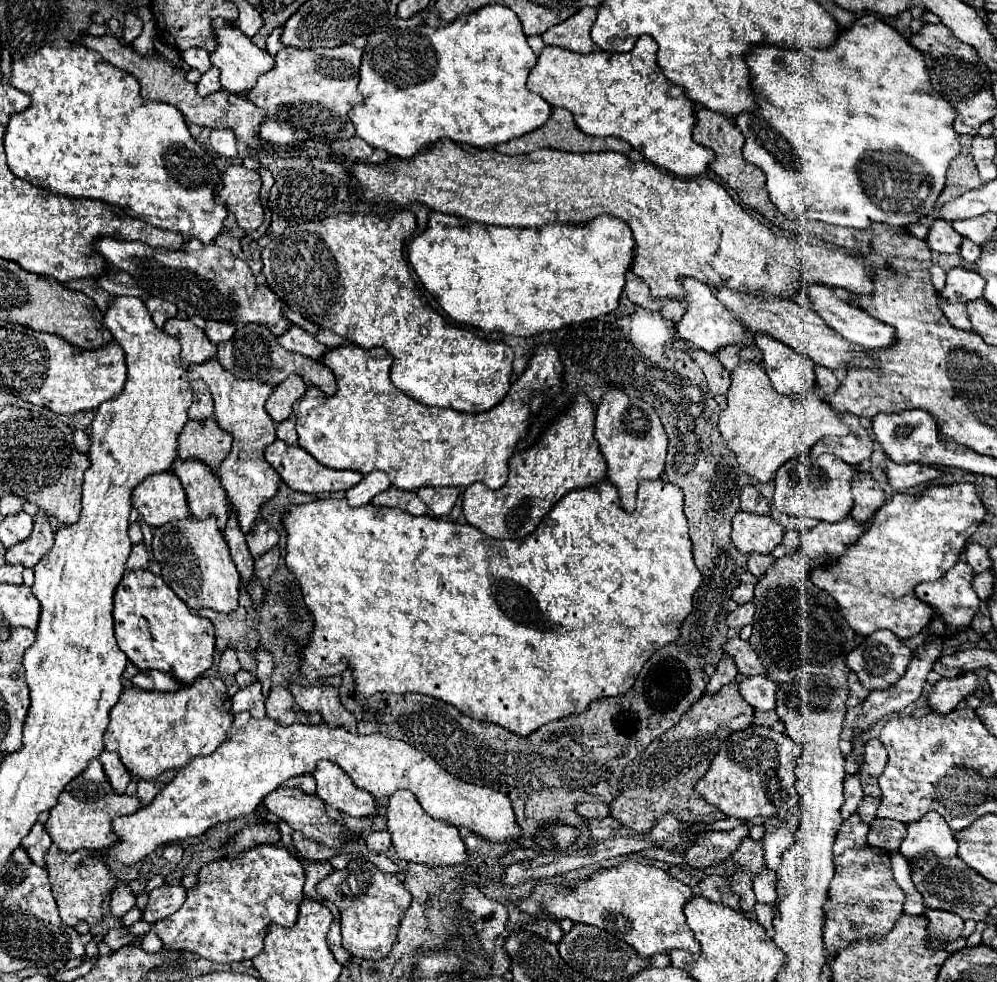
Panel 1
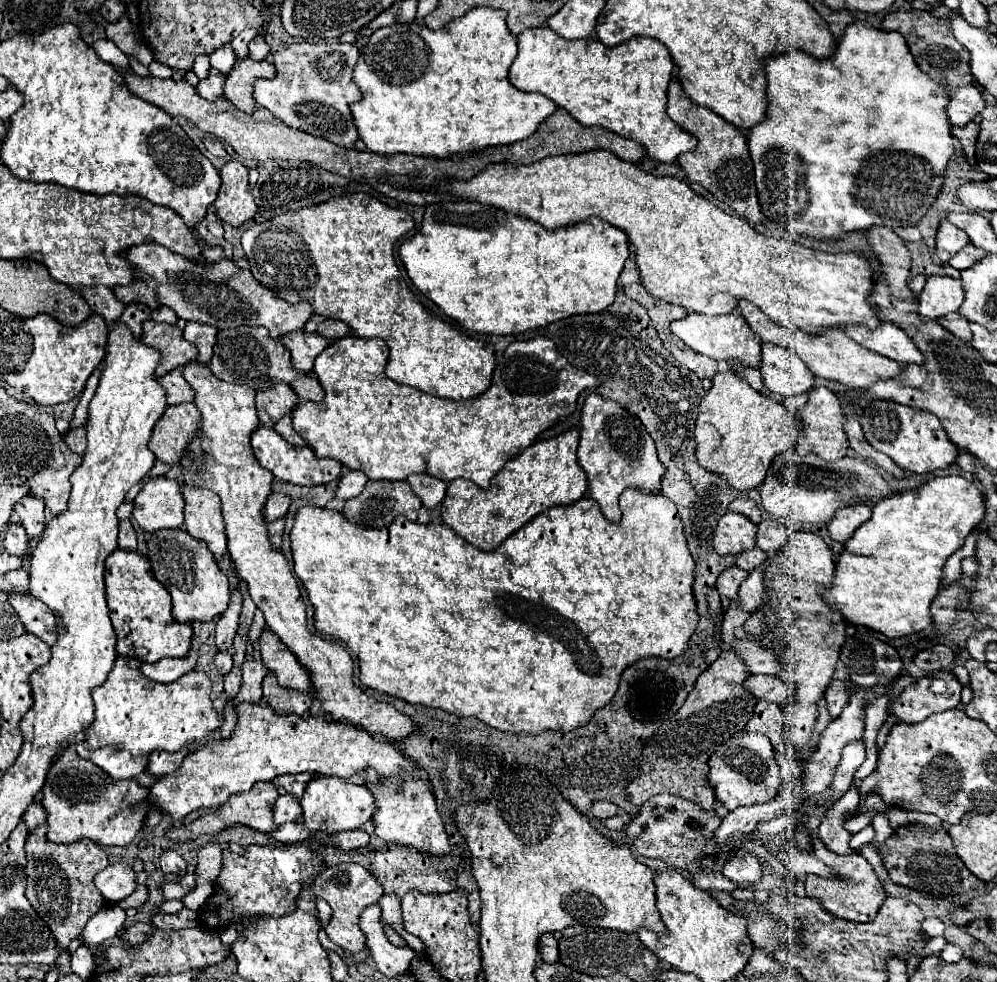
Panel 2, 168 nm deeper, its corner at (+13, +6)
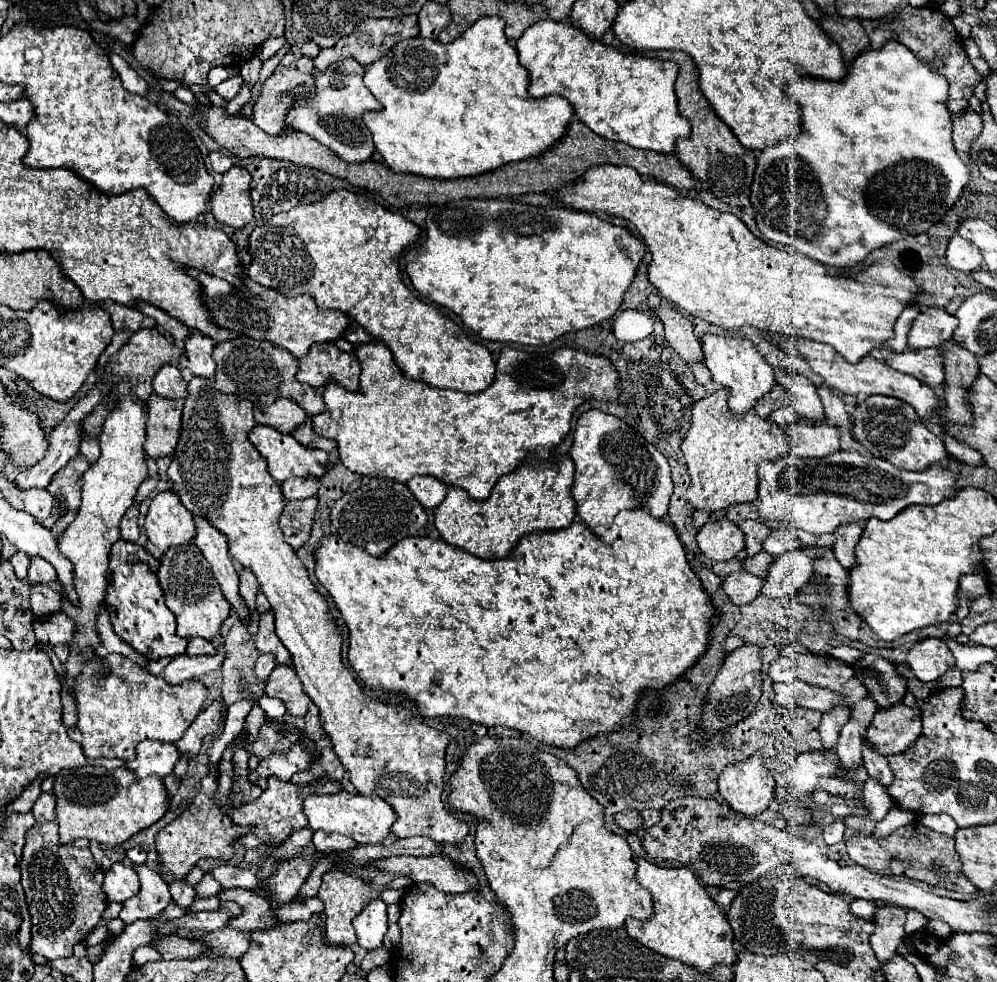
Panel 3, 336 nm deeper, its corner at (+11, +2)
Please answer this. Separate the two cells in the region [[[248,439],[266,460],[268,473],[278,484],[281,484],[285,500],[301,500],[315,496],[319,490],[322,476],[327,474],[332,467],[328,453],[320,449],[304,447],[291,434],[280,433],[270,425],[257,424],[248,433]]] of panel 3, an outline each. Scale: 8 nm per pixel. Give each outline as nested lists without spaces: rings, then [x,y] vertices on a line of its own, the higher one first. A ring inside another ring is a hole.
[[[257,424],[248,433],[248,439],[266,460],[268,473],[278,484],[282,484],[287,479],[292,479],[293,477],[315,476],[322,478],[332,467],[328,453],[320,449],[304,447],[291,434],[280,433],[275,427],[270,427],[270,425]]]
[[[293,477],[281,484],[285,500],[301,500],[315,496],[321,484],[321,477]]]

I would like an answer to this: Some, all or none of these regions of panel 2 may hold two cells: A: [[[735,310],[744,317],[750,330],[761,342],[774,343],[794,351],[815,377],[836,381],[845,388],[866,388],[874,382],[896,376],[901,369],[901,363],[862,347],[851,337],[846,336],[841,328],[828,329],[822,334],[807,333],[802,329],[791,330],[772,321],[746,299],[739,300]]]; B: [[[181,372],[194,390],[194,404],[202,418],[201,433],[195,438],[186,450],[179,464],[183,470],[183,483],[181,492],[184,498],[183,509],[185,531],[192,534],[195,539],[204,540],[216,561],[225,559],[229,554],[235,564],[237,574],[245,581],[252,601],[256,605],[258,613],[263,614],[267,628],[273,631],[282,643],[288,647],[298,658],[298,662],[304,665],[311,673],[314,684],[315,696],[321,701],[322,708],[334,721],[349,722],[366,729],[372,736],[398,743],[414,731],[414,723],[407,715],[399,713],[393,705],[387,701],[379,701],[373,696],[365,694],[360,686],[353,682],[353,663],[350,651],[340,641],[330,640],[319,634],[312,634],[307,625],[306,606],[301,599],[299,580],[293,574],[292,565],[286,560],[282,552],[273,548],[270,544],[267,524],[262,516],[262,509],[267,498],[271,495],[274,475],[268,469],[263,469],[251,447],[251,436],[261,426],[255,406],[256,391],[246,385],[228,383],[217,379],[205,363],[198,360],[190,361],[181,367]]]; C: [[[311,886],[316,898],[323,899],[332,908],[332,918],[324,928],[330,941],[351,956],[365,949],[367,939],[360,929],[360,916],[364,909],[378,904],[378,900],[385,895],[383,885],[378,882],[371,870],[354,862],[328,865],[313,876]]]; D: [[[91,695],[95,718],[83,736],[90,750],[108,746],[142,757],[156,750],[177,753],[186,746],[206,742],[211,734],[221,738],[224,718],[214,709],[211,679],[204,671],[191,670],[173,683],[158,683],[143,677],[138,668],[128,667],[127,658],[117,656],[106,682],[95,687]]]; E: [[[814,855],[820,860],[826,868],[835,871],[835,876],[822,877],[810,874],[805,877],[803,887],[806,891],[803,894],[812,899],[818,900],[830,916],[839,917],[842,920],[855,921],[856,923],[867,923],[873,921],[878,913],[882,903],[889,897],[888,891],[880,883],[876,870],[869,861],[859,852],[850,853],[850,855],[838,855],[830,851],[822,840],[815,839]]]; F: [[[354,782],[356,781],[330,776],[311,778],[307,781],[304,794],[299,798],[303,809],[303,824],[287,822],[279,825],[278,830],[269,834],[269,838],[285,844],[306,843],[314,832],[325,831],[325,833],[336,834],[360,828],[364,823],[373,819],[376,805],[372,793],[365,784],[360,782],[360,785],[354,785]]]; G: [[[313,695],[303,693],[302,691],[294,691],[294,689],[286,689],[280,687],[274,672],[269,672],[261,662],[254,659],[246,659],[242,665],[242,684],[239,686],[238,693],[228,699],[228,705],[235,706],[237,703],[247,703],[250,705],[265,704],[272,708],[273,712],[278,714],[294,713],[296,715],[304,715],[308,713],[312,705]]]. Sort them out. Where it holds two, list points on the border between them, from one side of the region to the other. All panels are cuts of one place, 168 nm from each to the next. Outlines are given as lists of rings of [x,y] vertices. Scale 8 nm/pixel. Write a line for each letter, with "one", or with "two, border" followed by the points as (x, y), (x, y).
A: one
B: two, border (184, 484), (209, 488), (218, 497), (226, 537), (227, 553)
C: one
D: one
E: one
F: one
G: two, border (269, 672), (263, 678), (260, 685), (262, 702)

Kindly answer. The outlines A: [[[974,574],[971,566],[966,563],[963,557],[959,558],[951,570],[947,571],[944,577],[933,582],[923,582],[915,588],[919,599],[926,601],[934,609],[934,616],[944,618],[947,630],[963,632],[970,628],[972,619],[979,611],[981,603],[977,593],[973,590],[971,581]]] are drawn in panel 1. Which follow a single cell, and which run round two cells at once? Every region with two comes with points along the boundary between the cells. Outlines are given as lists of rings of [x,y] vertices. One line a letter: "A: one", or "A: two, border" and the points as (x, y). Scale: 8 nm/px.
A: one

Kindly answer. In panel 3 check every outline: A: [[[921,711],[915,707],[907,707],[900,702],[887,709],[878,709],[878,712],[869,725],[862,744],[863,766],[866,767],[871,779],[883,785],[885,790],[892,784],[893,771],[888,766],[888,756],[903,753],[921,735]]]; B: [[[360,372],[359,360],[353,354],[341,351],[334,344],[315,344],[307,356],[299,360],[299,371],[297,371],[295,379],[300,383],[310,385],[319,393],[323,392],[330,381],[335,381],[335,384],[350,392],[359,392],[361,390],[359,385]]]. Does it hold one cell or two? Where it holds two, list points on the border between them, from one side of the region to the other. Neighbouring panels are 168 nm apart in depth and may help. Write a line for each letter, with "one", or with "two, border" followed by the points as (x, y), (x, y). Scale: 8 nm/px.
A: two, border (864, 738), (874, 750), (886, 757)
B: one

